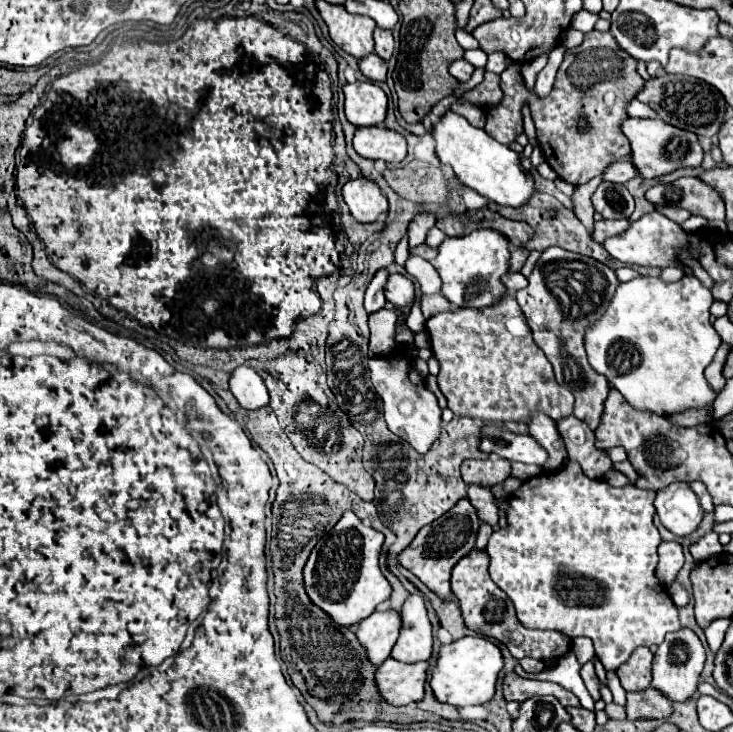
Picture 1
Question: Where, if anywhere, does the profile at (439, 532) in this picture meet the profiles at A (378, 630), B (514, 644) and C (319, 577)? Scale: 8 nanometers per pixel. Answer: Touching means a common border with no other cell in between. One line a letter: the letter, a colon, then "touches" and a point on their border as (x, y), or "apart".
A: apart
B: touches (452, 570)
C: apart

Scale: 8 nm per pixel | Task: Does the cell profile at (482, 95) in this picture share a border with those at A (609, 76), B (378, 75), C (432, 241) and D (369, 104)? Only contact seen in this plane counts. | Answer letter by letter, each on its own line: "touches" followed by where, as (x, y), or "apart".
A: touches (502, 94)
B: apart
C: apart
D: apart

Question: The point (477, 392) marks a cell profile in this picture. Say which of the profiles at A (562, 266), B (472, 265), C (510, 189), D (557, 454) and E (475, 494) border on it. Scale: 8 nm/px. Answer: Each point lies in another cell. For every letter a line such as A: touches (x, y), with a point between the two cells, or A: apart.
A: touches (544, 353)
B: touches (480, 308)
C: apart
D: touches (543, 412)
E: apart

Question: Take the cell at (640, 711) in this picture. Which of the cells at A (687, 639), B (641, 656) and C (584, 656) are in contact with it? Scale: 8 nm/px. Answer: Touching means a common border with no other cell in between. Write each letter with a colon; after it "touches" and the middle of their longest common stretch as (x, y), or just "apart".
A: touches (661, 693)
B: touches (637, 691)
C: apart

